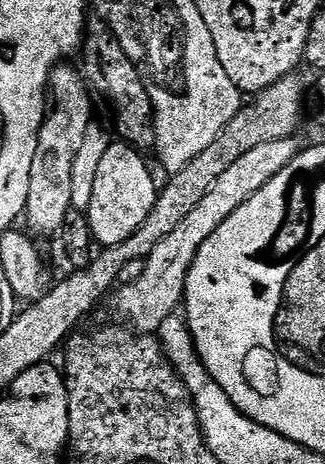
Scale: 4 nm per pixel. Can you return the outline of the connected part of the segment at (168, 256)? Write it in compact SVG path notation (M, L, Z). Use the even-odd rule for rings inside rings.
M287 137L274 143L265 143L253 147L249 153L242 155L242 159L238 159L238 163L232 164L219 177L218 183L206 191L202 203L198 203L198 207L194 207L194 211L190 211L190 215L186 215L186 219L182 219L182 223L178 223L178 227L174 227L174 231L170 231L170 235L158 243L158 247L154 247L154 251L144 261L142 275L121 284L111 294L112 309L120 320L117 322L141 335L152 335L159 331L162 323L181 308L188 272L202 243L206 243L206 239L210 239L210 235L214 235L214 231L218 231L218 227L222 227L222 223L226 223L226 219L230 219L230 215L234 215L242 203L262 191L262 187L266 187L266 183L270 183L270 179L274 179L282 167L289 165L298 156L302 148L301 142L298 142L296 137Z

